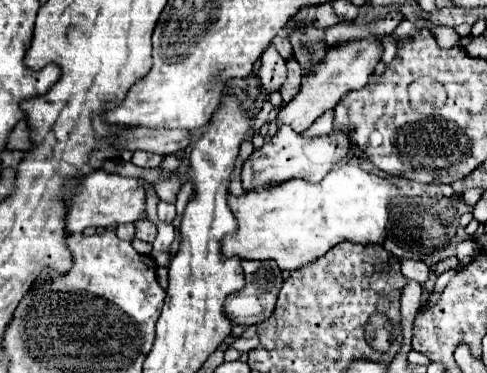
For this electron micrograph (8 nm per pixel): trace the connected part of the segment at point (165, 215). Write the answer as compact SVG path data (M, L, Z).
M158 202L158 218L162 222L172 224L172 220L176 218L176 206L170 202Z

